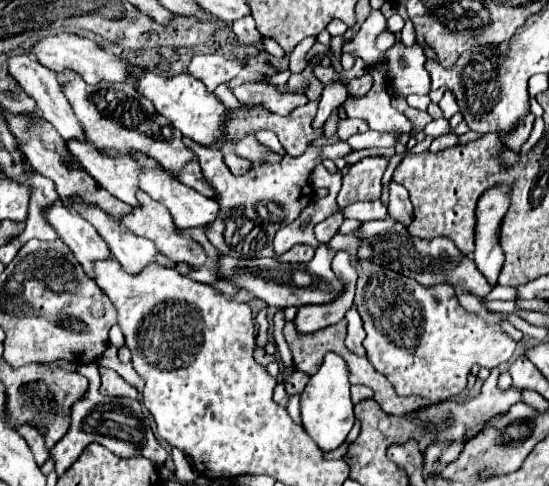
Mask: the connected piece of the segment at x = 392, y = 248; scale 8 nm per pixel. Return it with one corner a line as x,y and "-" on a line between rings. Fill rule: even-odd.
391,217
381,221
365,221
363,229
357,231
357,237
361,239
357,261
363,263
367,259
375,259
375,263
383,263
383,267
391,267
391,271
397,271
401,275
413,277
419,285
431,287
437,283
447,283
457,287
461,277
461,287
473,291
477,297
485,297
491,291
491,283
487,283
485,275
475,267
473,259
467,255
459,257
459,249
451,239
447,237
435,237
435,239
419,239
409,235
407,227

